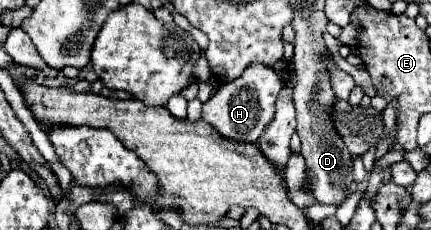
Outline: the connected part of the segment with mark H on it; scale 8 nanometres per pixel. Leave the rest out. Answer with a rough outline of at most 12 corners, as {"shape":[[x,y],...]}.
{"shape":[[249,65],[203,103],[221,135],[255,143],[281,79]]}

